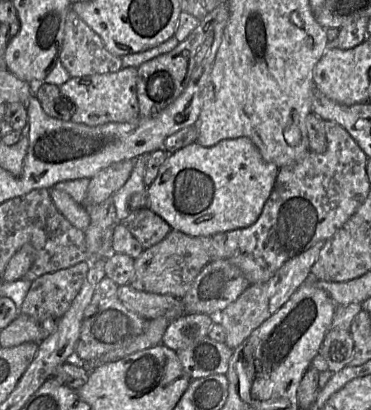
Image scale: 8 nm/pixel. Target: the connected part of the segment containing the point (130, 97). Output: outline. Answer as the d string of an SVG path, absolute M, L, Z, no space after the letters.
M122 68L115 73L70 78L59 86L64 104L73 107L71 122L98 126L106 123L127 123L139 117L137 68Z

